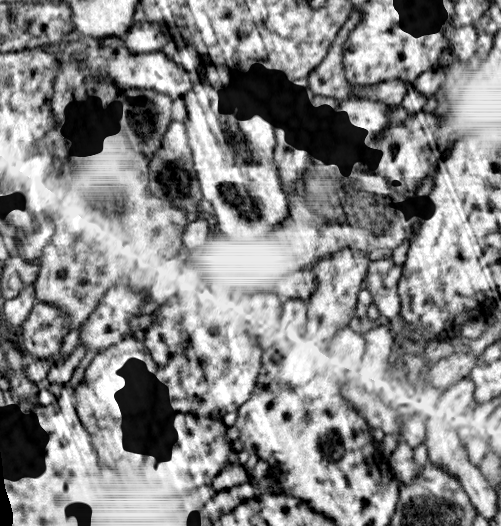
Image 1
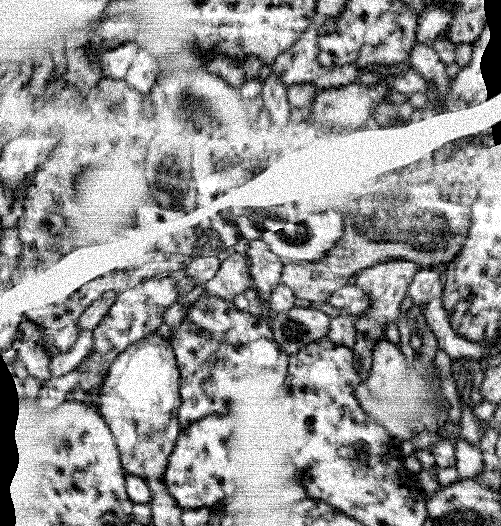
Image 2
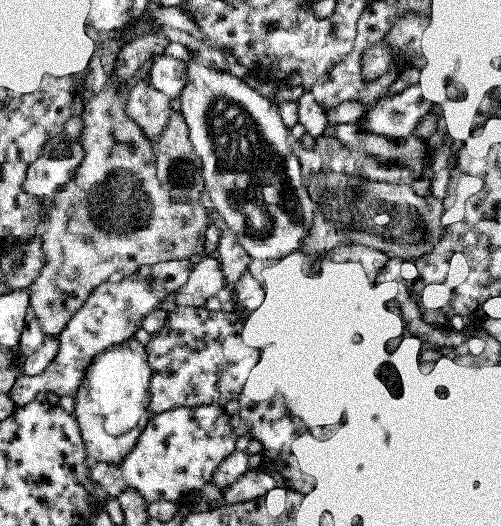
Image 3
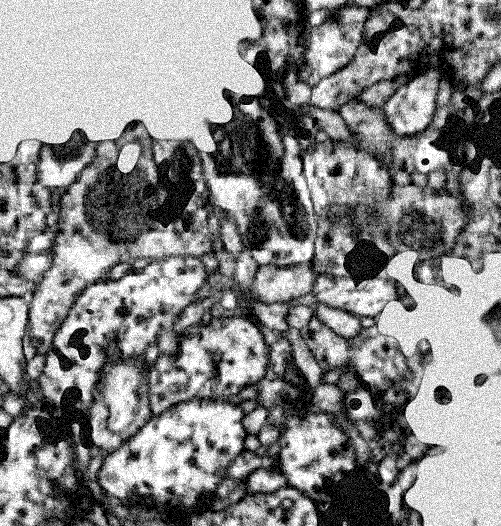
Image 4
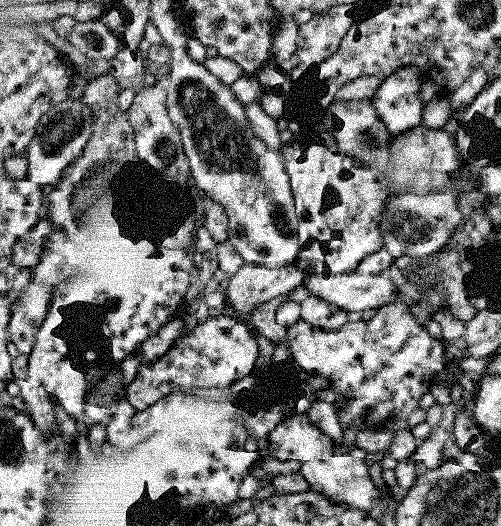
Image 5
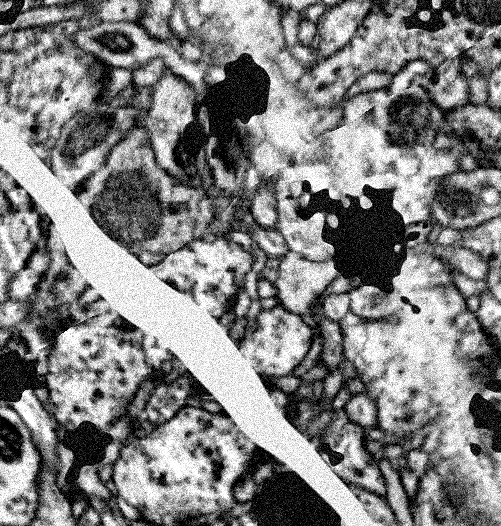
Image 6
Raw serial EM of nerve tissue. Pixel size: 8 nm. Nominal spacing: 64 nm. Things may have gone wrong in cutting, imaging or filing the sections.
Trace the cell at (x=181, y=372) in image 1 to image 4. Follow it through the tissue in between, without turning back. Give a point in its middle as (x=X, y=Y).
(x=213, y=362)

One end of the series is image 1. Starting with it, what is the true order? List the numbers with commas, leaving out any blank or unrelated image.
1, 2, 3, 4, 5, 6

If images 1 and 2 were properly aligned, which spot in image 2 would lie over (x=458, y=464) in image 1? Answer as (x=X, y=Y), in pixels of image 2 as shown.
(x=489, y=485)

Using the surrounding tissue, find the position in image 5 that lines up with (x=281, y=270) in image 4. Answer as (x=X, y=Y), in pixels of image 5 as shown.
(x=265, y=266)

